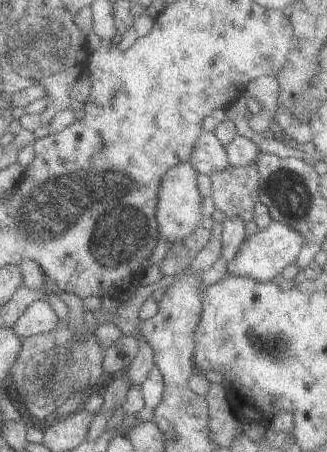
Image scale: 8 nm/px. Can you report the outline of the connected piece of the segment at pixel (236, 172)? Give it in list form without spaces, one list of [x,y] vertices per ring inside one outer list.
[[[254,163],[226,166],[209,176],[210,199],[223,217],[237,217],[244,223],[252,219],[253,207],[260,201],[259,175]]]

